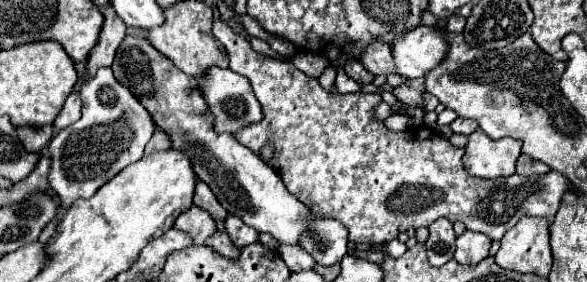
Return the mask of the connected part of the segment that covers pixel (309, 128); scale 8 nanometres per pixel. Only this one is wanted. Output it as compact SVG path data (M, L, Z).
M220 17L214 21L212 33L226 47L230 69L250 79L254 95L264 111L264 119L260 123L244 127L234 137L254 153L260 153L266 143L272 143L274 157L268 161L268 165L280 173L286 189L292 191L292 195L296 195L302 203L314 207L314 211L344 223L350 231L348 239L352 243L388 243L398 237L398 231L406 231L410 227L428 227L438 217L448 217L452 223L462 221L470 231L484 233L490 239L502 239L504 233L524 215L554 219L558 211L558 197L570 189L570 181L556 171L526 179L522 175L500 179L470 177L462 162L464 148L454 147L448 143L448 139L438 135L430 137L428 129L408 129L394 133L388 131L384 123L376 121L372 111L380 103L380 95L328 93L320 87L318 79L304 75L290 61L276 61L256 53L250 41L238 35L230 23L222 21Z

